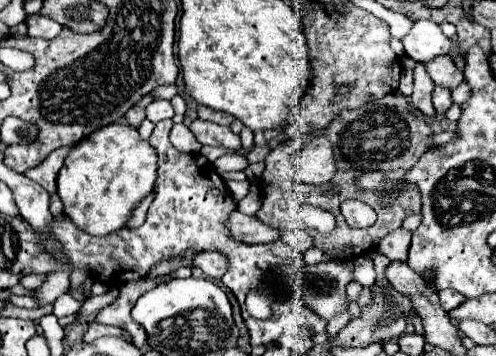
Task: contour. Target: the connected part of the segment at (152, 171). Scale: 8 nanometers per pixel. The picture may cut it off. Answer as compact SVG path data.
M113 123L91 133L75 145L57 177L57 195L67 215L89 235L107 235L123 229L133 209L153 191L157 179L157 153L141 141L137 129L127 123Z

